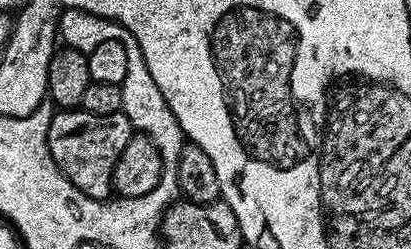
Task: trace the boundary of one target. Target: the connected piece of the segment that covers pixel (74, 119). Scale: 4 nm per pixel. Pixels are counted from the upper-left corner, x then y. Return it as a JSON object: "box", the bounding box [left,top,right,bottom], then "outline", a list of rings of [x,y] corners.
{"box":[47,109,134,201],"outline":[[[61,109],[54,114],[47,141],[53,164],[84,195],[105,201],[113,191],[115,161],[119,161],[119,153],[127,149],[127,141],[131,141],[134,134],[131,121],[120,110],[110,115],[96,115],[80,109]]]}

